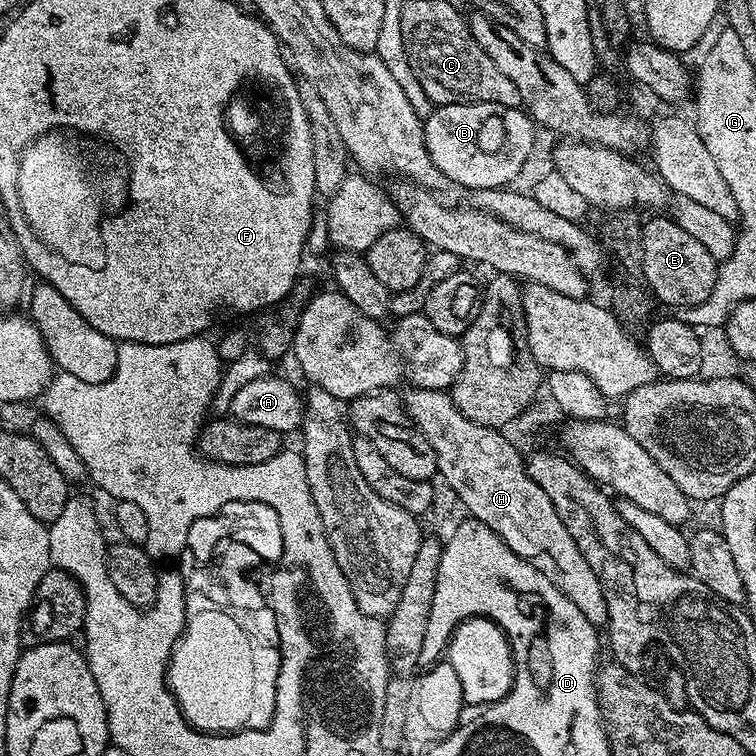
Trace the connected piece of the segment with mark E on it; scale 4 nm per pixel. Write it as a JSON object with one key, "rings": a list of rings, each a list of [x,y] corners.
{"rings":[[[656,214],[653,220],[645,219],[640,225],[642,234],[642,266],[639,271],[644,275],[643,283],[657,301],[669,304],[672,308],[687,310],[706,302],[710,290],[714,290],[718,262],[705,250],[702,242],[686,234],[675,219],[668,220],[664,214]]]}

